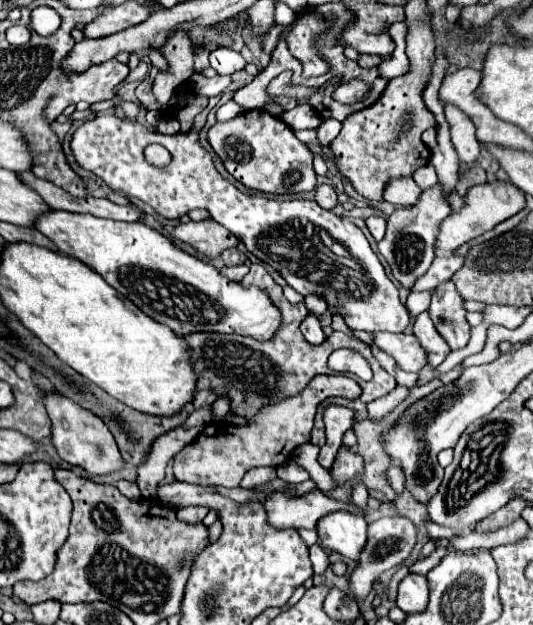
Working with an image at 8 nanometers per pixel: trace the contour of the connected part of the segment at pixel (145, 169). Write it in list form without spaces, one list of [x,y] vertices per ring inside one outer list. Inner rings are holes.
[[[101,114],[93,120],[87,120],[83,126],[79,126],[73,134],[71,148],[75,154],[75,160],[81,164],[81,168],[91,170],[97,174],[105,184],[115,190],[123,192],[129,198],[137,198],[145,204],[149,204],[157,214],[165,218],[179,218],[181,214],[187,214],[193,208],[205,208],[209,210],[211,218],[225,226],[231,234],[235,234],[251,254],[255,254],[259,260],[273,266],[285,282],[295,288],[299,294],[317,294],[323,296],[329,304],[329,312],[339,312],[345,318],[345,324],[353,330],[367,330],[367,332],[403,332],[409,322],[409,310],[399,300],[399,290],[395,284],[385,276],[385,270],[377,258],[377,254],[371,250],[365,234],[349,220],[335,216],[329,210],[323,210],[313,200],[277,200],[277,198],[263,198],[263,196],[251,196],[237,190],[227,178],[223,178],[213,160],[211,154],[199,144],[199,128],[189,132],[177,132],[173,136],[159,134],[155,130],[149,130],[147,126],[139,124],[137,120],[127,120],[119,114]],[[149,144],[161,144],[171,152],[171,162],[163,168],[151,166],[143,150]]]

